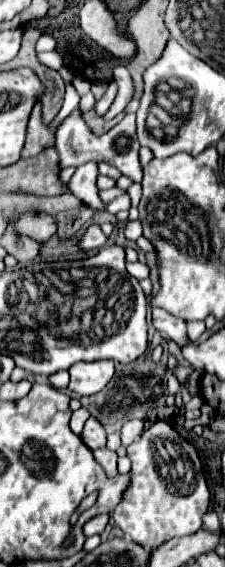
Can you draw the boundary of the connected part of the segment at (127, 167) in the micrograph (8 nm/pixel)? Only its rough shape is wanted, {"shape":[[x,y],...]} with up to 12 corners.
{"shape":[[74,109],[56,131],[60,169],[88,161],[142,181],[134,113],[98,137]]}

